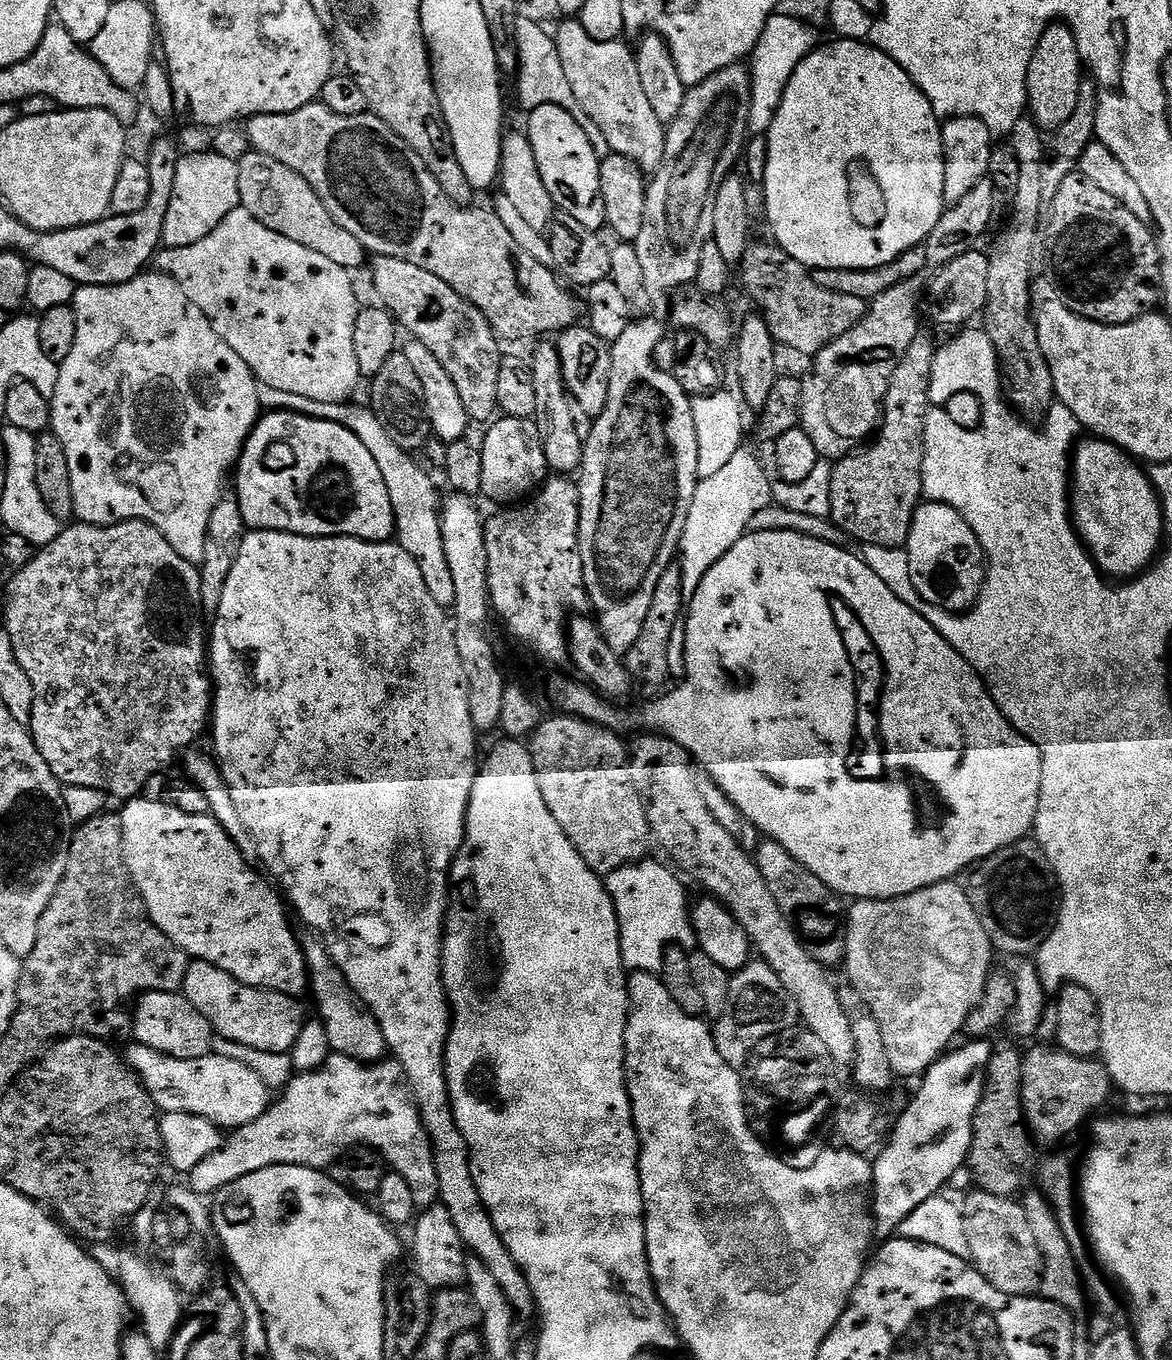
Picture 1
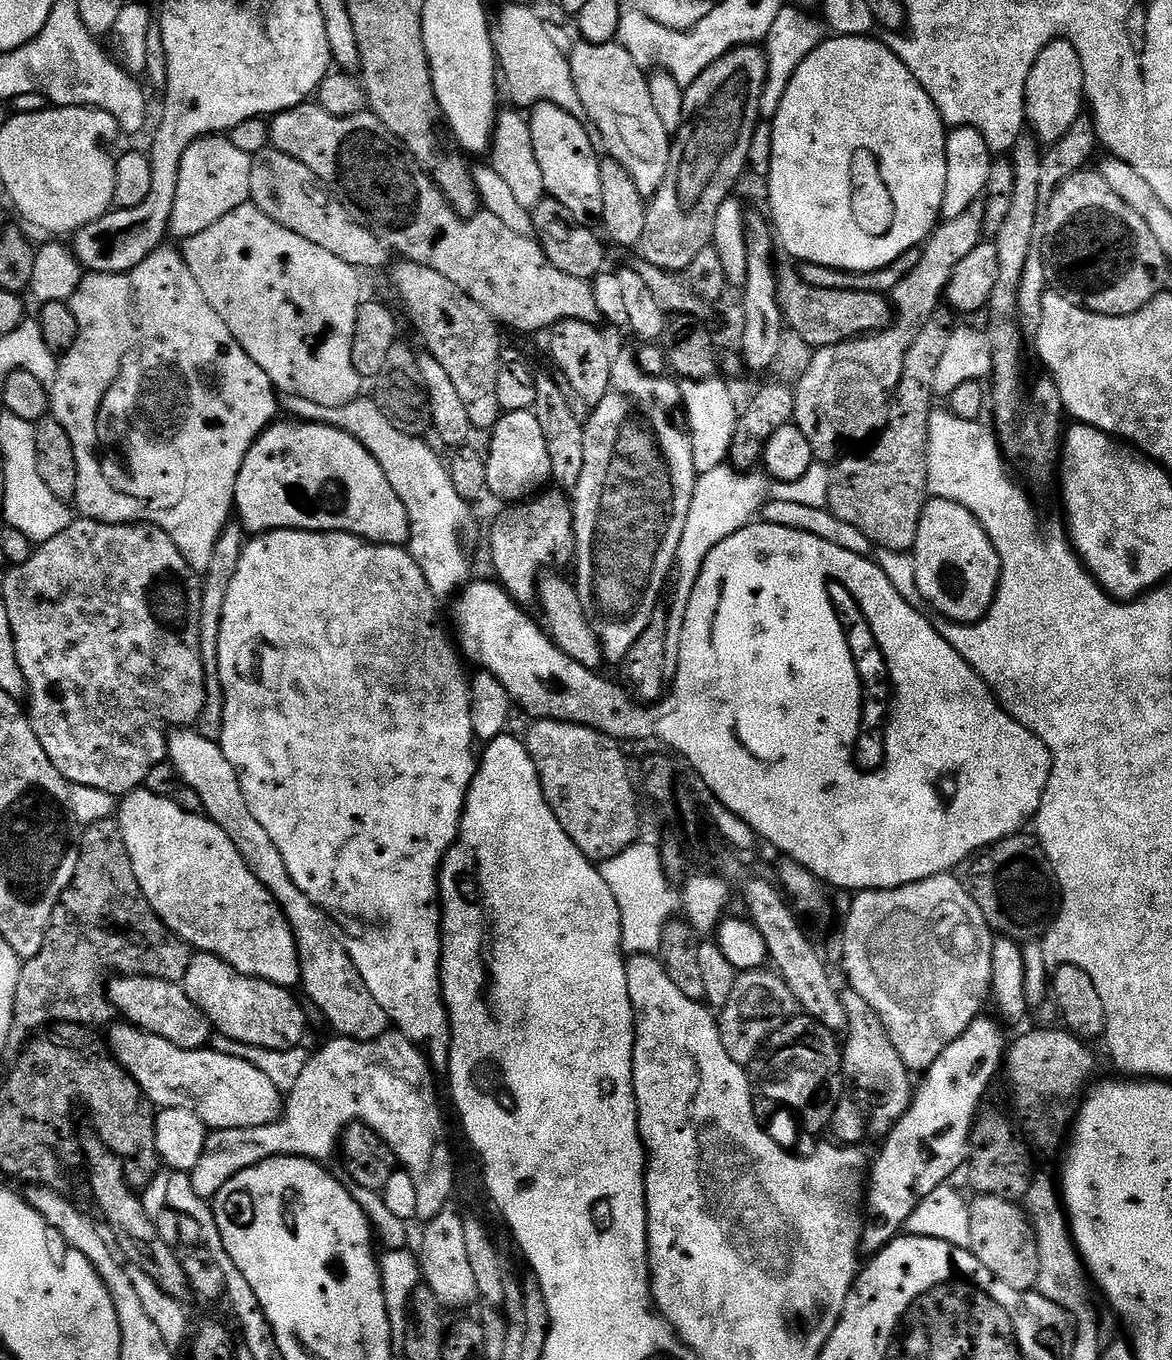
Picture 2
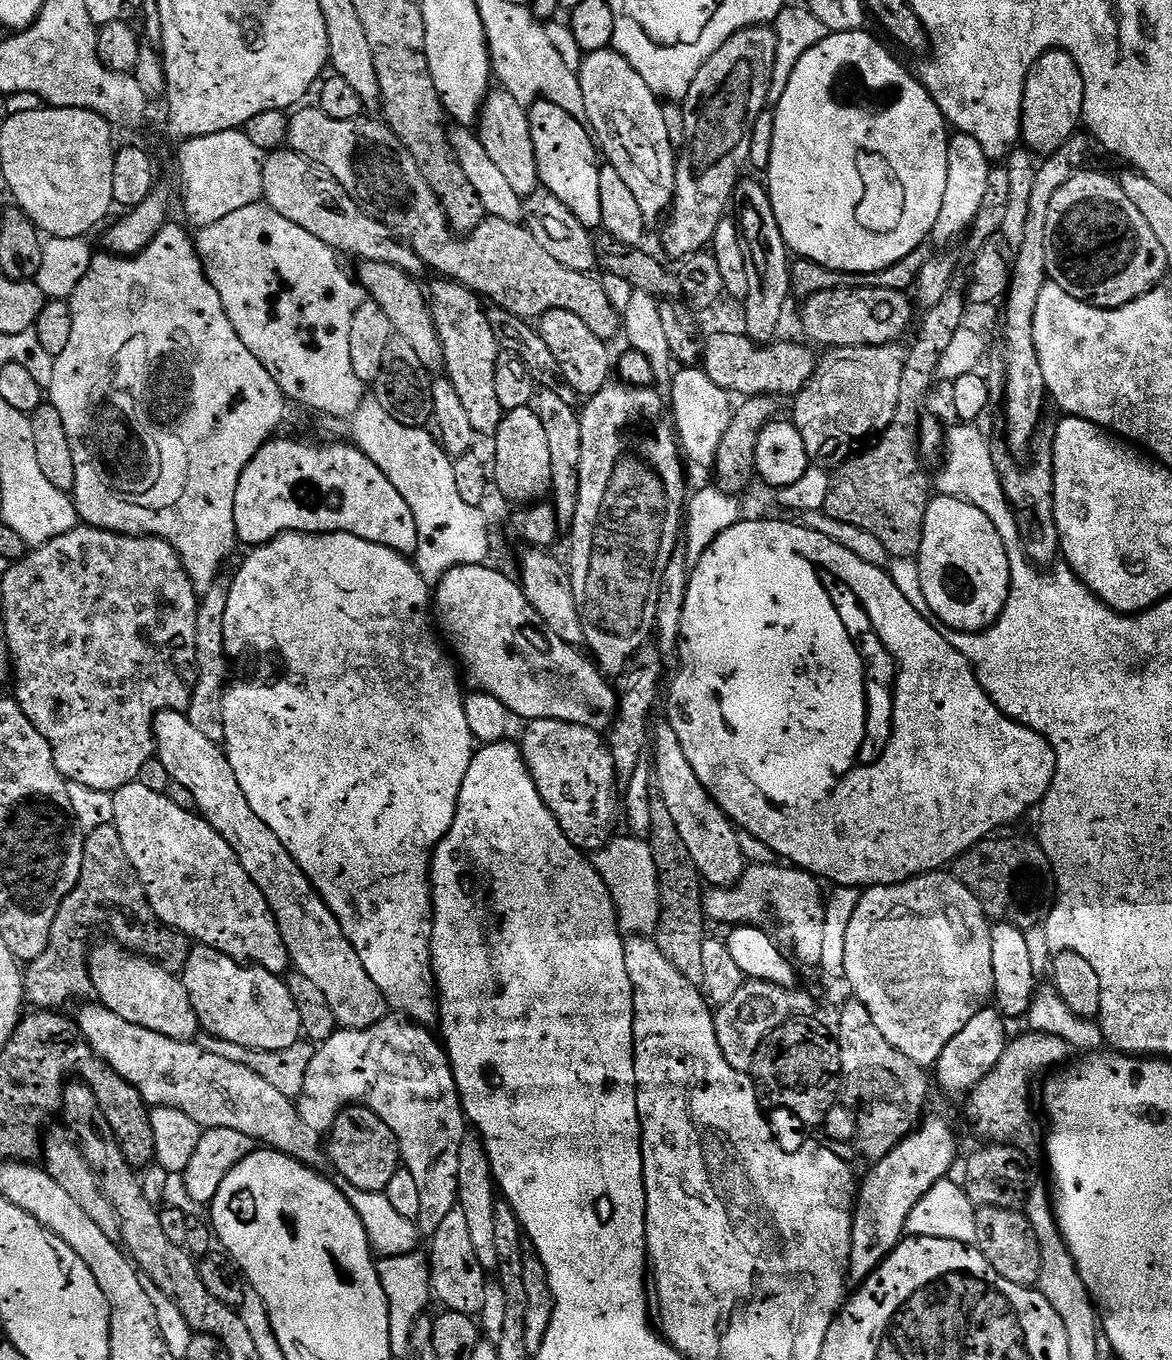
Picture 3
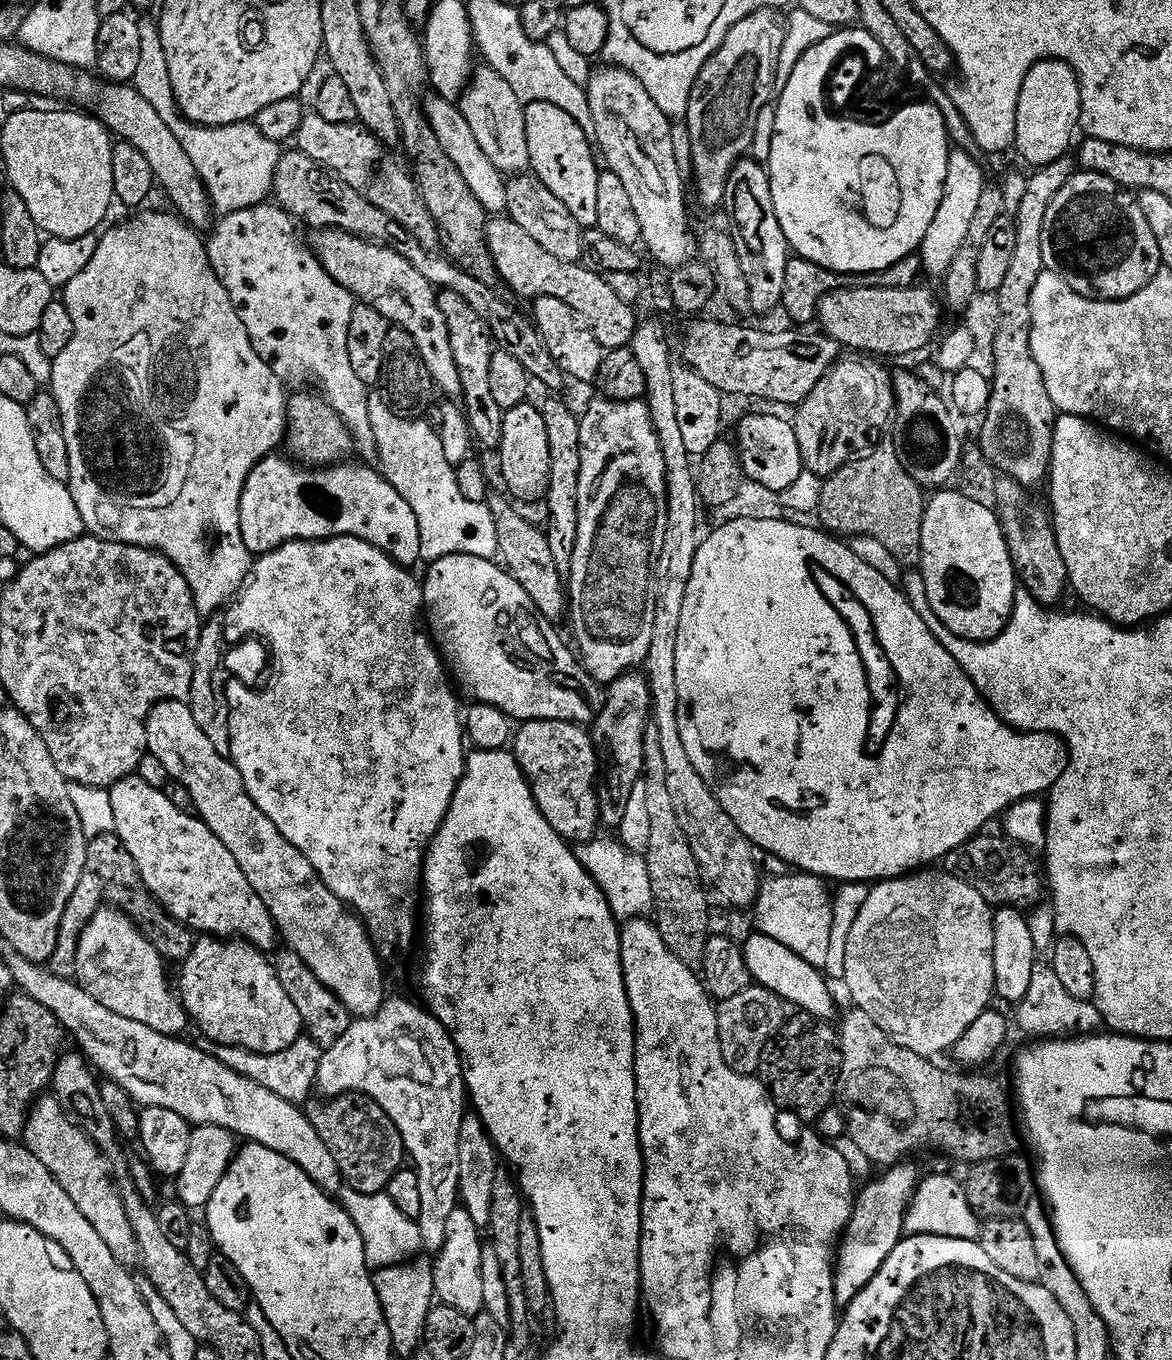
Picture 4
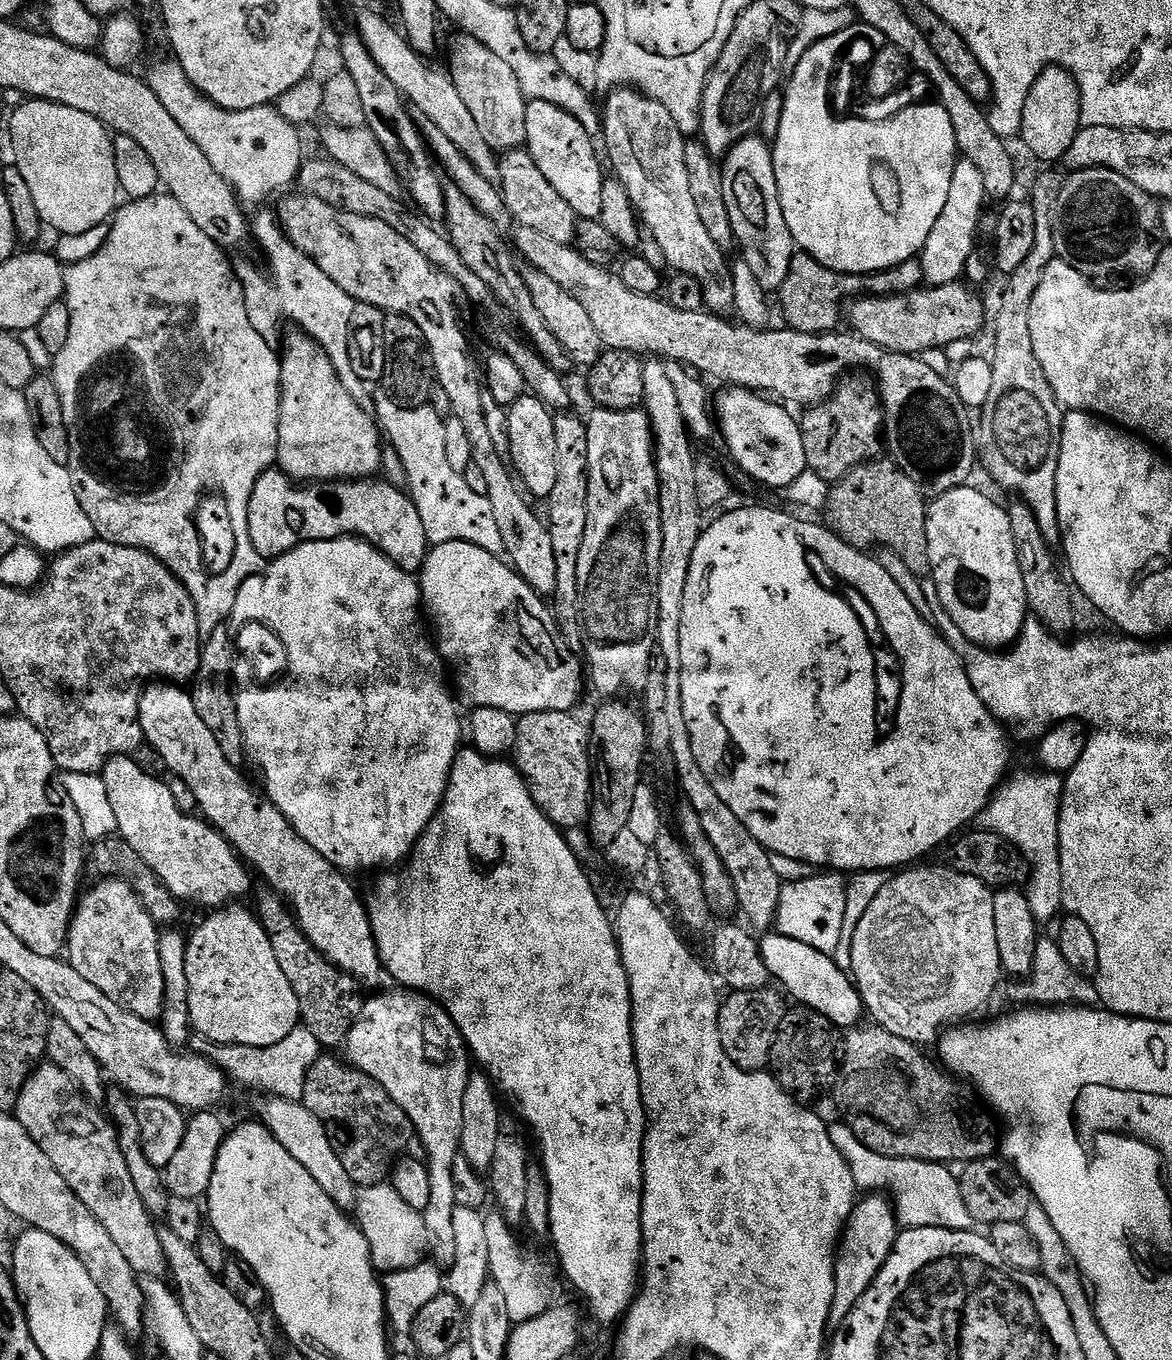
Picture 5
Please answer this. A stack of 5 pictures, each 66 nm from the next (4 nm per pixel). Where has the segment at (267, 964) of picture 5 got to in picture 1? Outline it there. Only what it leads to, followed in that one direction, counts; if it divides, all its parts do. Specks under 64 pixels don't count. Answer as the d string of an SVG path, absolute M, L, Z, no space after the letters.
M205 960L189 963L182 995L211 1022L212 1031L219 1039L238 1042L254 1050L291 1053L306 1023L299 999L266 988L252 988Z

